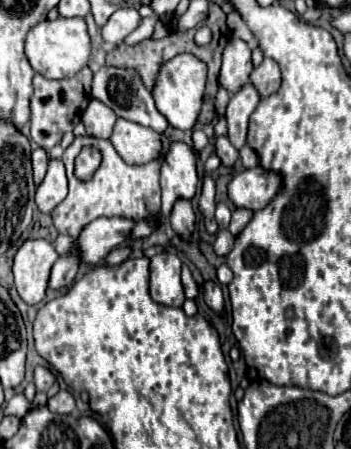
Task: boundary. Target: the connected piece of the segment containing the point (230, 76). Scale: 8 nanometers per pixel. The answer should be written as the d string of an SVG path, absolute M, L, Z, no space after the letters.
M231 39L223 51L219 85L233 95L249 81L251 69L253 69L253 63L251 63L249 45L241 39Z

